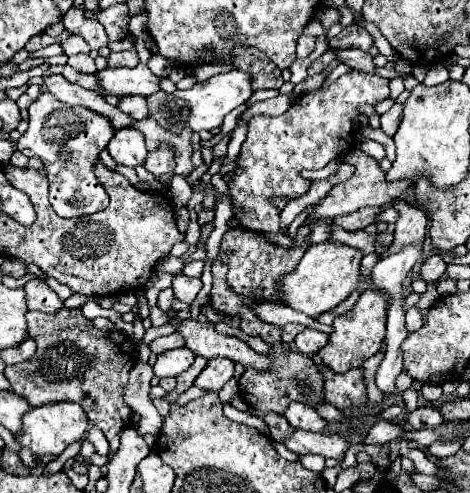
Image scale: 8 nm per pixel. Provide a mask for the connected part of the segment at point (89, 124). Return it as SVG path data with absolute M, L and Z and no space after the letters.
M42 92L42 96L28 108L28 130L16 142L16 148L28 158L40 158L44 170L50 180L50 202L58 216L62 218L80 218L88 214L96 214L108 206L108 194L98 184L98 178L92 172L92 164L98 160L98 152L108 146L108 138L112 138L112 126L100 118L100 114L92 114L92 110L84 110L82 106L66 106L54 98L50 92Z

